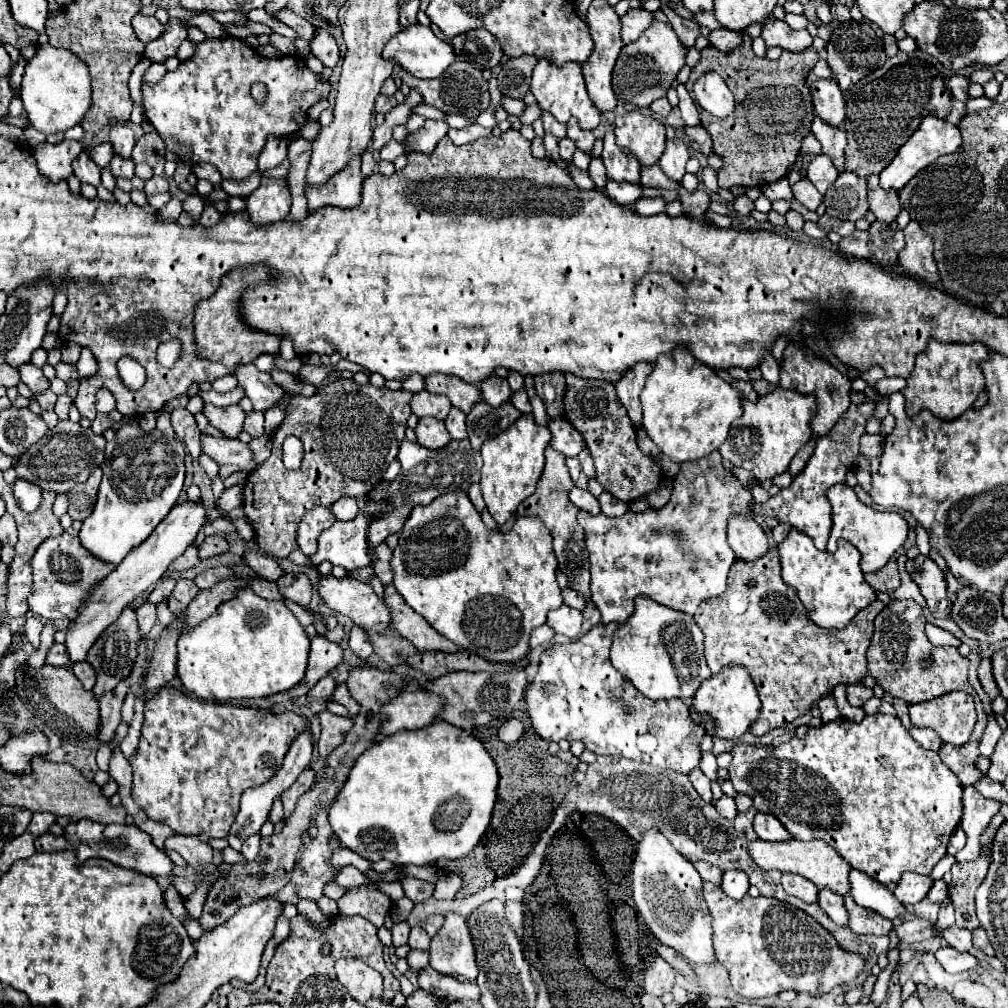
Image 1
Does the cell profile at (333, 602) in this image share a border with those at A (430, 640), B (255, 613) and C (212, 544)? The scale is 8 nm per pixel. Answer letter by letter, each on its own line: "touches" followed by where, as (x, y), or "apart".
A: touches (389, 610)
B: apart
C: apart

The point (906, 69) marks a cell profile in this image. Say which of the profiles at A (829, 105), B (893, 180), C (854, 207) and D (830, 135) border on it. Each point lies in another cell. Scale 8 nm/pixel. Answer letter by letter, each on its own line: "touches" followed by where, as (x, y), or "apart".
A: touches (844, 113)
B: touches (910, 136)
C: touches (856, 173)
D: touches (846, 146)

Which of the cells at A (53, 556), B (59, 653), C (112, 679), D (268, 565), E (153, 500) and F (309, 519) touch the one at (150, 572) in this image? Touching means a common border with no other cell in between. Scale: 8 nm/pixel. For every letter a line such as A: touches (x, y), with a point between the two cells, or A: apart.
A: touches (91, 593)
B: touches (67, 653)
C: touches (102, 632)
D: apart
E: touches (147, 537)
F: apart

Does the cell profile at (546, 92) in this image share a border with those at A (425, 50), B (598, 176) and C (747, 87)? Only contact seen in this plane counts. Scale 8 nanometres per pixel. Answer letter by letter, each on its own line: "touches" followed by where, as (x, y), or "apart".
A: apart
B: apart
C: apart

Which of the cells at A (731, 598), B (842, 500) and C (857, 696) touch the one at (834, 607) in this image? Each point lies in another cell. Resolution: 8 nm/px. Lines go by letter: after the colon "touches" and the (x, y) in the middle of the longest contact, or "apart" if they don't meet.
A: touches (803, 603)
B: touches (853, 546)
C: apart

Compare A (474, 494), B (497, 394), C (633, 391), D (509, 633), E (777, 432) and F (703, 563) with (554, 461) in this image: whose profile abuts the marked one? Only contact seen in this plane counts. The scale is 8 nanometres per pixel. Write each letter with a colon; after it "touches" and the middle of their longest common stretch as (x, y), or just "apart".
A: apart
B: apart
C: apart
D: touches (548, 531)
E: apart
F: touches (588, 556)

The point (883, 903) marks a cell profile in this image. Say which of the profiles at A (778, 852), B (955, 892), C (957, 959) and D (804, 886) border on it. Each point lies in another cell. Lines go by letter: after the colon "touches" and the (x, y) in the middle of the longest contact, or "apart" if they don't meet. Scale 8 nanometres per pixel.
A: touches (849, 880)
B: apart
C: apart
D: apart

